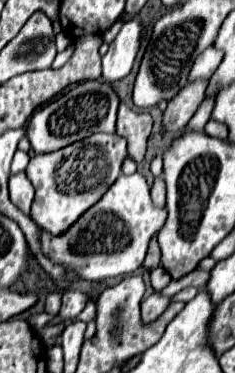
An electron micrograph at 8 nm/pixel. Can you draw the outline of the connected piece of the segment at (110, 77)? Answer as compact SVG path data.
M131 19L127 21L113 43L109 45L109 51L103 55L103 81L115 83L129 75L137 49L139 49L139 33L141 33L141 21Z

